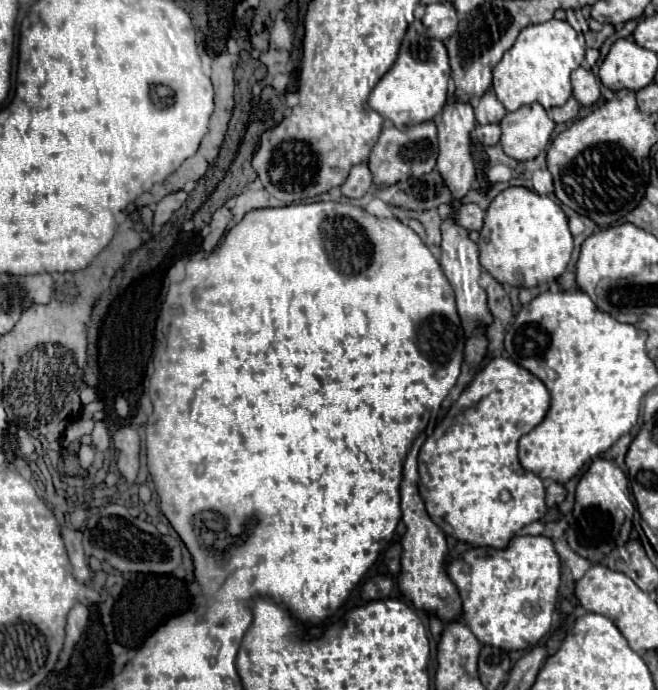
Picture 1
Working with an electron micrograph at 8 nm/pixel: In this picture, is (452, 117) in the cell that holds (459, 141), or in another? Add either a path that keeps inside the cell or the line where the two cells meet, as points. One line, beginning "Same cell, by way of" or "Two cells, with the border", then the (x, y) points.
Same cell, by way of (460, 128)

